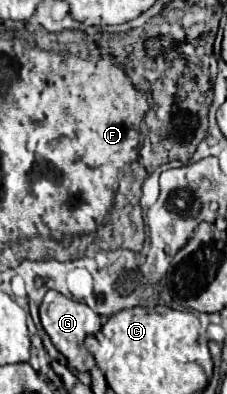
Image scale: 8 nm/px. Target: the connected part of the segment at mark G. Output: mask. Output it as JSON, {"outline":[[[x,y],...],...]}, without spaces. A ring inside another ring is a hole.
{"outline":[[[48,290],[42,304],[40,304],[40,320],[42,320],[42,326],[46,330],[46,334],[50,336],[52,344],[56,346],[56,350],[68,360],[68,364],[78,370],[78,372],[88,372],[90,368],[94,368],[94,358],[92,354],[84,348],[84,338],[92,332],[98,332],[100,330],[100,316],[88,308],[86,304],[82,302],[74,302],[70,298],[66,298],[64,294],[60,292],[54,292],[54,290]]]}

